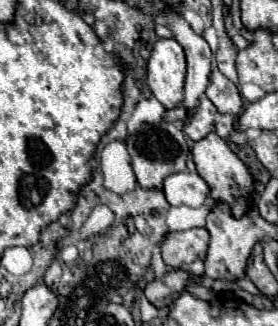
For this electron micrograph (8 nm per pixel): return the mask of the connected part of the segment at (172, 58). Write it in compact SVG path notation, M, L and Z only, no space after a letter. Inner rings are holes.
M160 38L154 42L146 78L152 94L164 104L164 108L174 108L182 102L186 58L182 46L174 38Z

